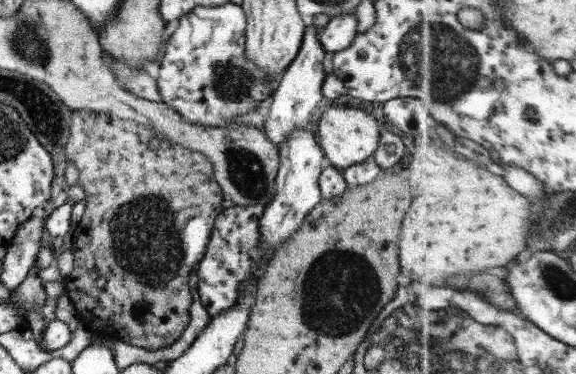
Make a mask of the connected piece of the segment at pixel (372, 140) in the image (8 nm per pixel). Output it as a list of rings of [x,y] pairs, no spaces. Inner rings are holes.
[[[333,103],[321,114],[317,123],[318,145],[330,165],[340,171],[371,158],[379,141],[379,131],[384,128],[377,123],[365,105],[357,107],[359,109],[353,109],[353,104]]]

